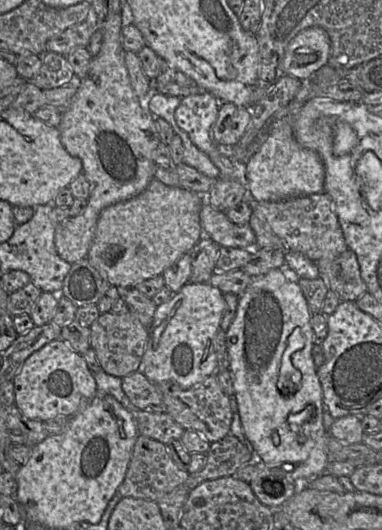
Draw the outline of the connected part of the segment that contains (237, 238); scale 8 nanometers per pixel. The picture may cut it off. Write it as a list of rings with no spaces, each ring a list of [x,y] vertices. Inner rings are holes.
[[[205,199],[200,211],[200,224],[204,237],[221,247],[255,249],[256,236],[249,224],[236,225],[225,215],[212,207]]]

